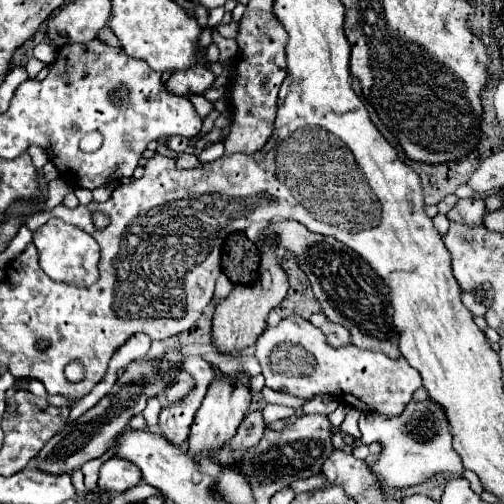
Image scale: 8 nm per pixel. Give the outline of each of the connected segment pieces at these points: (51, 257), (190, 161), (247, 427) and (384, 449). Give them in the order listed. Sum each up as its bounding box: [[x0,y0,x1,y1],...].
[[33,218,99,288],[175,152,201,170],[229,410,265,452],[359,400,463,492]]

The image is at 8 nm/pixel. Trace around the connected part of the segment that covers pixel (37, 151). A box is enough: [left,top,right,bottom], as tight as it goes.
[29,146,49,170]

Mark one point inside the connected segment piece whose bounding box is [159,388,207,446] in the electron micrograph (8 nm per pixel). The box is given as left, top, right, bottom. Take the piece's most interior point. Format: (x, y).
(175, 420)

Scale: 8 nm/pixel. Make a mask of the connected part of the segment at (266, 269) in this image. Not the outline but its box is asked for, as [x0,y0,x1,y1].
[211,254,289,356]

